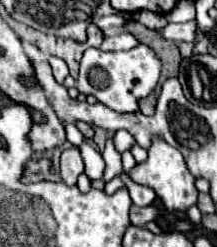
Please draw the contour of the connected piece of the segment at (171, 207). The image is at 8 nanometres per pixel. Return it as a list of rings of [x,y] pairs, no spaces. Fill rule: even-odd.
[[[159,135],[153,137],[153,143],[149,147],[149,157],[145,163],[137,163],[127,177],[139,185],[151,187],[157,197],[163,201],[167,211],[185,211],[187,207],[197,203],[197,195],[199,191],[195,189],[195,177],[187,171],[187,165],[183,161],[181,151],[177,151],[175,147],[171,147],[169,143],[165,143],[165,139],[161,139]]]

